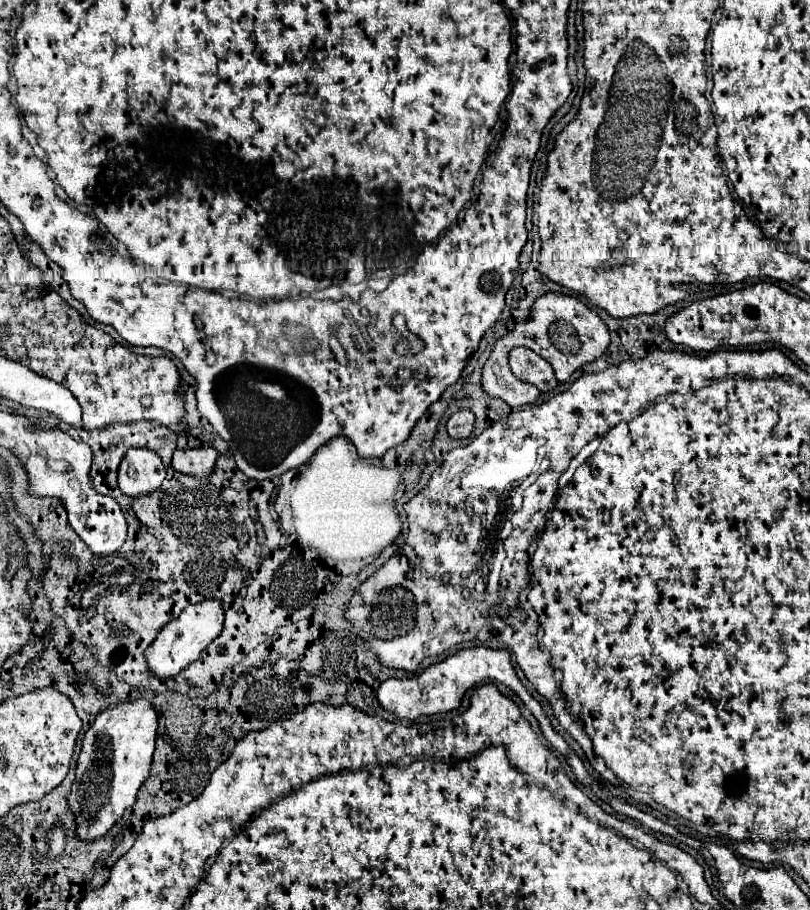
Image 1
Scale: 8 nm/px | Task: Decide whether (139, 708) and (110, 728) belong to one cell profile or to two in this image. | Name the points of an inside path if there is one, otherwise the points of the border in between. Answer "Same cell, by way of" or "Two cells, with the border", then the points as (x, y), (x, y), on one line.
Same cell, by way of (127, 725)

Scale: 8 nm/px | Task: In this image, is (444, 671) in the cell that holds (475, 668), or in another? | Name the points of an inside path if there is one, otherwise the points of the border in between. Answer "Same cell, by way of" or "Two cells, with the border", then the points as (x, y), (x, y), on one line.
Same cell, by way of (460, 667)

